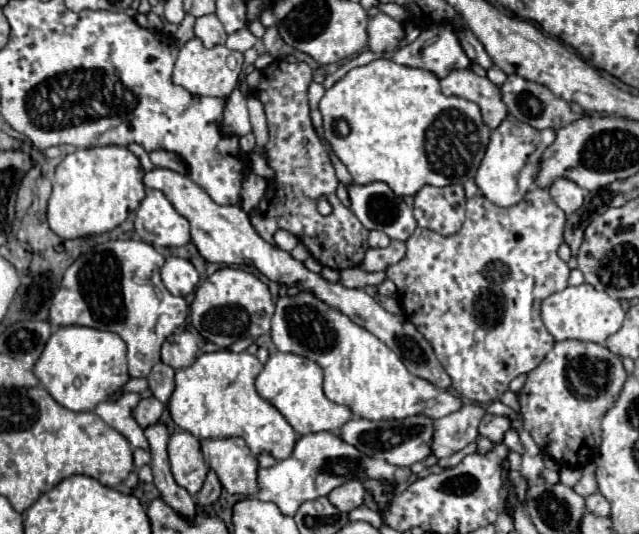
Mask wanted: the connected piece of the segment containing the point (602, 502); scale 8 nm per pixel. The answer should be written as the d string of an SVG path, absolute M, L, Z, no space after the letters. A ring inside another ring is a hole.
M591 494L587 500L585 500L585 506L591 514L599 516L599 518L605 518L609 516L609 502L601 496L601 494Z

